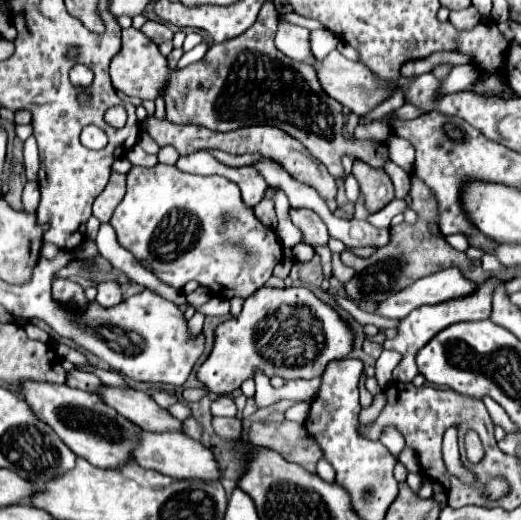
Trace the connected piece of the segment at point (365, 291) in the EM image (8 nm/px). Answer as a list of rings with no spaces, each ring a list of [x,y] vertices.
[[[411,176],[411,190],[409,190],[405,200],[407,200],[409,208],[413,208],[419,216],[415,226],[409,226],[405,222],[399,224],[399,226],[393,226],[391,228],[391,242],[387,246],[375,250],[375,254],[371,258],[359,258],[359,256],[351,254],[351,250],[341,252],[341,262],[345,266],[355,268],[355,278],[345,284],[347,296],[351,296],[353,300],[367,298],[371,302],[381,302],[383,298],[389,298],[397,290],[403,290],[403,288],[411,286],[419,278],[431,276],[431,274],[435,274],[439,270],[445,270],[445,268],[451,268],[451,266],[459,268],[465,278],[469,278],[471,282],[477,282],[477,284],[483,282],[483,278],[489,276],[489,272],[481,270],[477,260],[469,260],[459,250],[451,248],[441,236],[431,234],[427,230],[427,222],[437,220],[437,206],[435,206],[435,200],[429,194],[429,188],[421,180],[417,180],[415,176]]]

